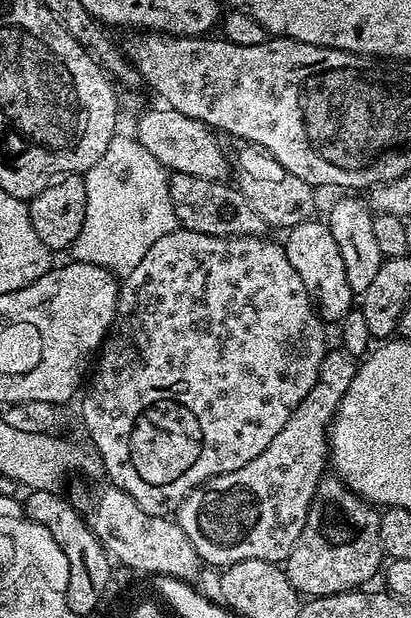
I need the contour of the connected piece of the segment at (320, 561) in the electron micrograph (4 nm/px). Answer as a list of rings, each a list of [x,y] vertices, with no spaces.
[[[324,476],[311,501],[305,528],[301,528],[301,536],[297,536],[285,563],[287,579],[291,581],[293,588],[303,596],[324,598],[330,594],[344,594],[346,590],[366,587],[366,582],[378,570],[380,573],[385,562],[379,516],[380,511],[376,507],[354,494],[337,476]]]

